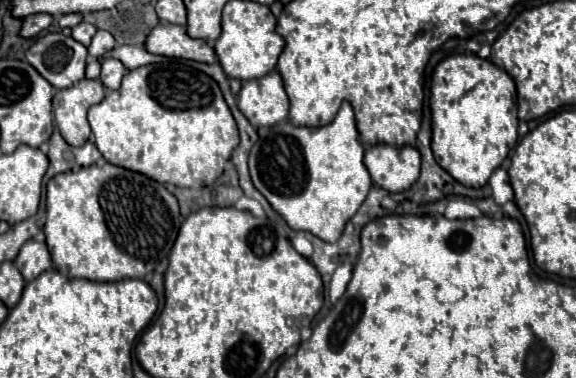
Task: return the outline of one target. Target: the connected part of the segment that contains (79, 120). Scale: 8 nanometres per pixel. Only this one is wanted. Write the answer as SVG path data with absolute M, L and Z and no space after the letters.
M83 78L71 88L57 90L53 96L53 114L61 136L71 146L81 146L89 140L91 128L87 122L89 106L101 102L105 86L99 80Z

